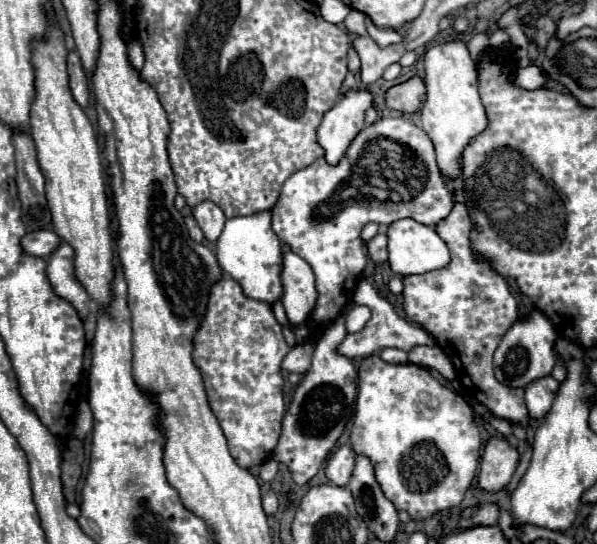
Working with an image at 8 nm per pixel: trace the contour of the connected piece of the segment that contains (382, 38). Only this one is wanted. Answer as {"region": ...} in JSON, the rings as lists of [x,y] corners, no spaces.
{"region":[[[369,17],[365,19],[365,23],[367,23],[367,33],[375,39],[375,43],[377,43],[381,49],[383,49],[383,47],[387,47],[387,45],[391,45],[391,43],[401,41],[401,35],[399,35],[399,33],[389,33],[387,29],[377,27]]]}

